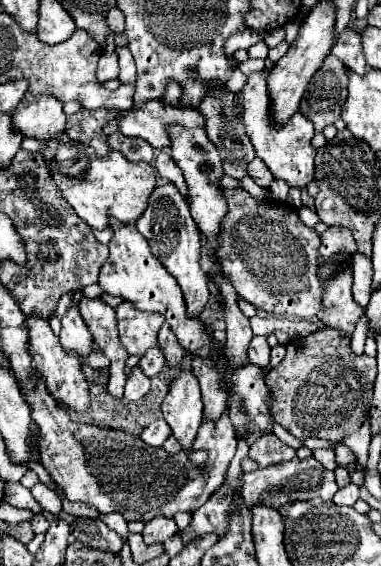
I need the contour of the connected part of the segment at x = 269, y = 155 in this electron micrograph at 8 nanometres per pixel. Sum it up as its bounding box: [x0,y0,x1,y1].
[236,71,316,187]

